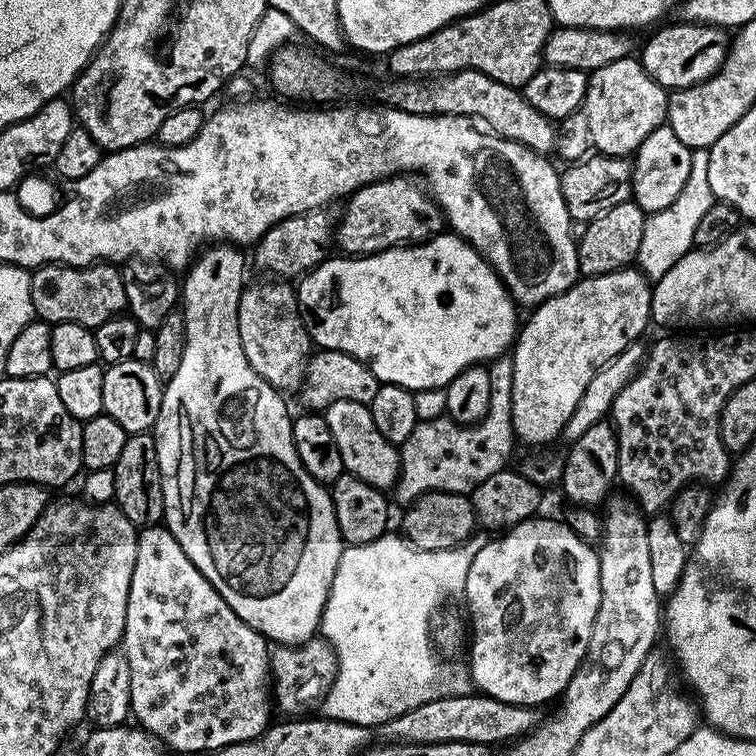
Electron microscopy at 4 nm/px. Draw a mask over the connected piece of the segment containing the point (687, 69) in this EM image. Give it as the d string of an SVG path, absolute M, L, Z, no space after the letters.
M665 23L663 26L657 27L651 33L653 36L645 42L644 49L640 53L638 52L638 59L646 70L646 74L650 74L650 78L654 78L654 82L658 82L665 90L689 88L695 84L701 84L703 80L709 80L722 66L724 59L727 58L730 43L729 33L725 29L714 27L713 24L675 23Z

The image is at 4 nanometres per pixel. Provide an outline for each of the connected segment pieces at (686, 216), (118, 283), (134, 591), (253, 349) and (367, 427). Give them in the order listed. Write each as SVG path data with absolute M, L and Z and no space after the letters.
M693 148L692 161L690 162L690 178L686 178L686 186L682 186L682 194L666 206L666 210L658 210L651 213L645 219L644 233L642 234L642 246L638 246L638 254L635 263L639 271L655 282L670 270L670 266L677 264L687 252L694 247L694 230L698 222L706 215L706 210L714 203L714 197L710 190L710 158L708 149Z
M115 263L88 264L85 268L69 268L62 264L45 264L32 272L30 298L33 313L39 319L54 325L62 322L78 322L96 329L110 318L121 315L128 307L125 277Z
M153 526L150 528L139 529L136 541L138 550L136 551L136 561L134 562L134 578L130 578L130 598L126 602L126 622L124 623L124 639L122 641L122 651L126 662L130 666L130 702L132 703L131 715L136 716L135 723L155 736L165 749L173 748L176 752L204 752L210 754L219 748L225 748L238 742L246 742L258 738L270 727L273 719L274 704L270 699L270 673L268 671L268 661L270 659L270 644L265 637L254 631L210 586L210 582L186 558L186 550L178 546L174 534L166 526Z
M280 278L265 279L265 284L249 283L244 289L238 306L238 334L242 338L242 350L246 350L246 362L271 388L299 389L304 383L308 357L314 345L304 328L300 316L300 303L296 288Z
M339 400L327 408L323 418L330 426L330 434L334 434L334 442L338 442L347 475L362 478L362 482L370 482L370 486L381 490L391 489L396 484L400 476L400 448L378 434L369 405Z

